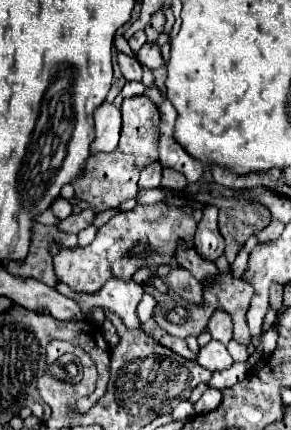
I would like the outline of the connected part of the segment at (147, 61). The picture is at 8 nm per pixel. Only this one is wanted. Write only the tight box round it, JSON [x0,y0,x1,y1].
[136,43,164,71]

